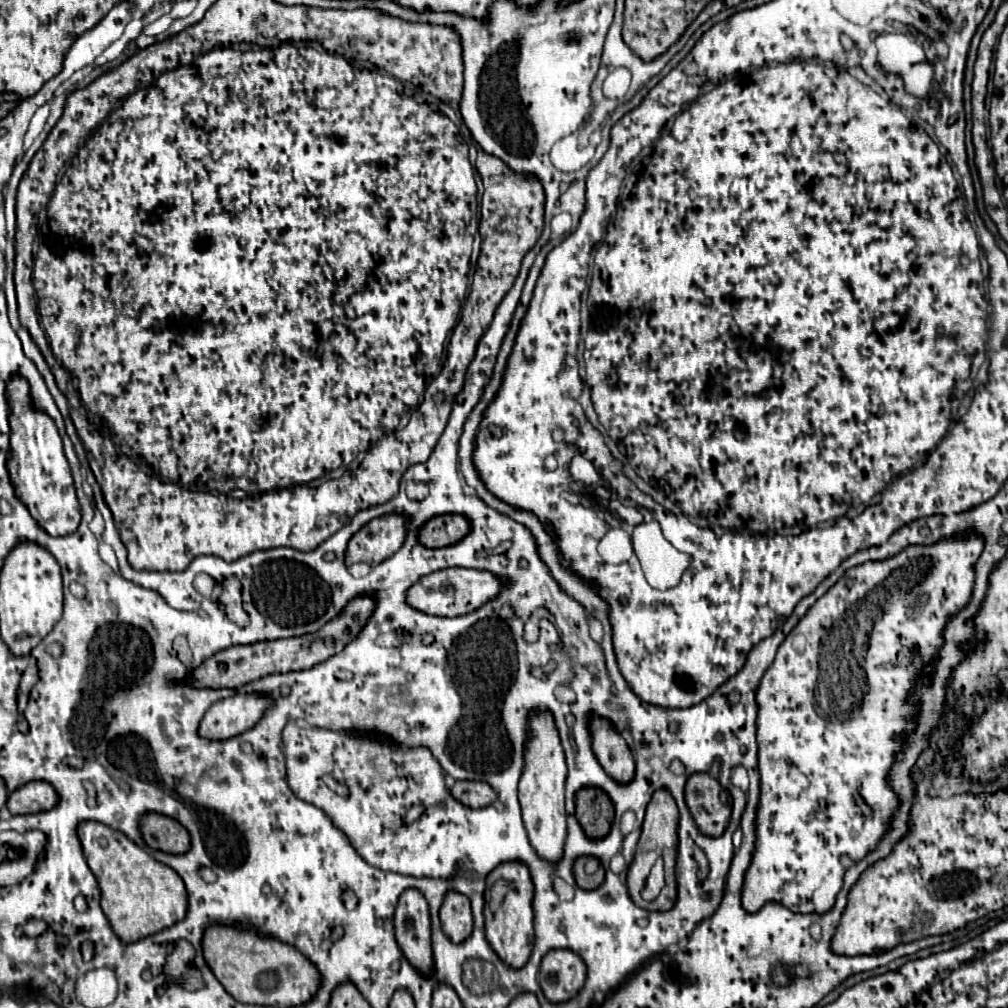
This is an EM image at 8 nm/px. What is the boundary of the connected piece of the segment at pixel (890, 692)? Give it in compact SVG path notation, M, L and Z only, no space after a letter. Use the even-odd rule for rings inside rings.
M971 532L939 540L933 546L909 546L883 562L865 562L863 566L855 566L853 580L849 582L847 578L841 578L823 598L815 602L815 606L779 646L775 662L761 678L757 690L761 800L755 820L755 854L743 886L745 910L759 910L759 906L767 902L783 902L783 906L793 912L821 914L823 910L831 910L835 896L843 886L843 858L865 858L885 834L887 822L899 806L899 800L887 782L887 772L901 748L899 740L893 738L915 728L911 716L917 704L907 702L907 696L913 688L917 658L931 656L939 644L943 644L943 626L947 618L967 604L975 580L973 566L981 550L983 538ZM867 648L873 648L873 676L867 676ZM905 652L913 652L915 656L903 658ZM867 686L869 696L881 698L883 716L855 716ZM849 718L853 718L851 724L845 722Z

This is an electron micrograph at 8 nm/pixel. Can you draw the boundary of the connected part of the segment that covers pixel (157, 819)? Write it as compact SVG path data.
M145 814L141 818L141 832L149 848L169 854L185 854L191 846L191 836L177 820L163 814Z

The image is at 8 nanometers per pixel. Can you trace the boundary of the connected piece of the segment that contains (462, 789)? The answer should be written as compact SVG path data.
M459 780L453 786L453 796L469 806L469 808L485 808L497 800L495 790L487 782L469 782L469 780Z

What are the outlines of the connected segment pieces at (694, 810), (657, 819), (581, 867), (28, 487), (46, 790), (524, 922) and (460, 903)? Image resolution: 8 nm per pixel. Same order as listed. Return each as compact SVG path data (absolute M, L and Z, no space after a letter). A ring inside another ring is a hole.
M693 774L685 786L685 800L689 812L705 836L721 836L731 818L731 804L723 802L725 790L709 774Z
M657 790L647 806L647 812L645 812L645 822L643 822L643 834L641 834L641 840L637 844L637 852L635 852L635 858L629 866L629 874L627 874L627 886L629 886L629 896L631 900L645 908L645 910L651 910L651 912L657 912L657 910L669 910L675 900L677 900L677 888L675 888L675 858L677 858L677 844L679 844L679 838L677 838L677 824L679 824L679 810L677 810L677 804L673 800L673 796L667 792L667 790ZM663 856L665 858L665 888L661 890L661 894L651 900L651 902L645 902L641 898L641 890L645 886L645 880L655 864L655 860Z
M579 858L579 860L575 862L575 866L573 866L575 882L577 882L577 886L583 888L583 890L595 890L595 888L599 888L599 886L603 884L603 880L605 880L605 870L599 866L599 870L597 870L595 874L587 874L587 872L585 872L585 862L587 862L587 860L589 860L589 858Z
M13 374L7 380L7 402L9 402L9 424L11 424L11 460L9 472L15 490L23 504L31 510L31 516L51 536L67 536L77 530L81 522L81 506L75 494L71 468L63 454L63 442L55 422L41 410L35 408L29 382Z
M33 780L9 794L7 808L11 814L37 814L51 810L59 802L55 788L45 780Z
M509 862L501 864L495 868L489 878L487 878L487 888L491 888L497 880L509 882L509 890L505 894L503 904L497 910L491 910L485 906L485 936L493 952L511 968L523 968L531 956L533 950L533 908L531 908L531 898L533 898L533 882L529 876L527 866Z
M449 892L441 906L441 926L451 942L461 944L473 932L473 916L469 900L459 892Z

